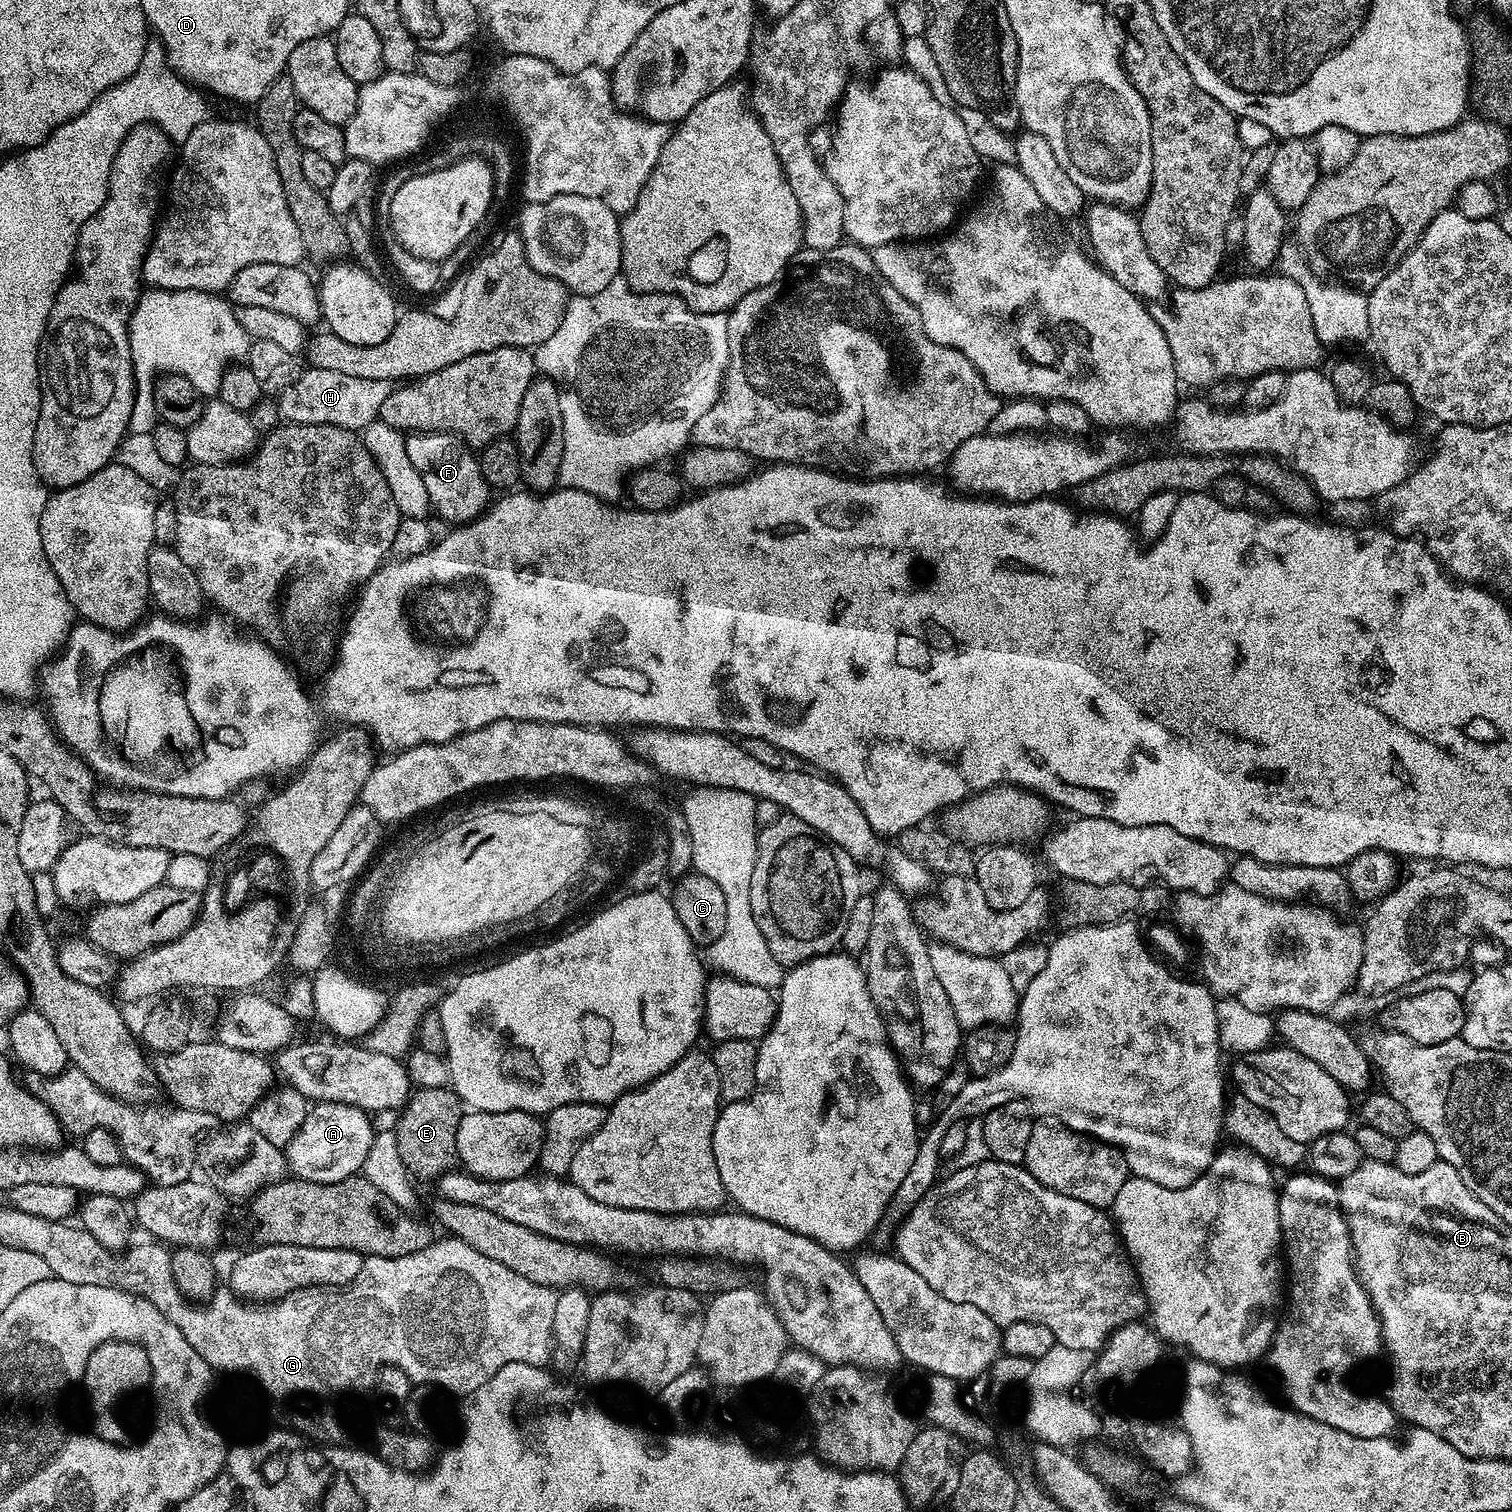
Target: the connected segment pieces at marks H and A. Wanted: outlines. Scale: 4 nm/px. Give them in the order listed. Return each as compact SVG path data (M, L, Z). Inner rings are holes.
M305 369L293 386L279 393L277 408L279 417L291 424L336 425L340 429L362 431L377 421L382 403L391 392L391 385L380 379L347 377L332 370Z
M313 1103L304 1124L286 1149L291 1175L319 1184L357 1175L364 1167L374 1137L374 1129L368 1120L371 1120L369 1113L349 1104Z

